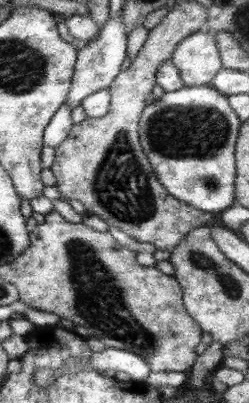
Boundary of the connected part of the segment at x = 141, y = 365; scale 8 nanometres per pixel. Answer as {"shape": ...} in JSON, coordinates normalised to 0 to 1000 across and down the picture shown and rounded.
{"shape":[[[414,864],[406,871],[369,873],[357,888],[357,911],[382,921],[454,916],[454,921],[494,921],[518,933],[530,948],[574,948],[602,916],[590,896],[502,868],[454,864]]]}

